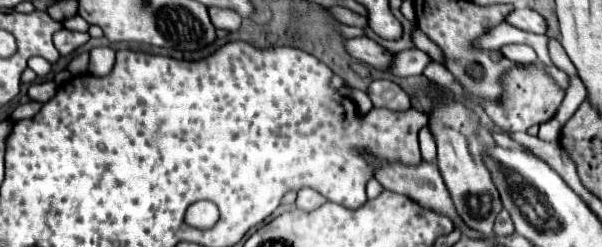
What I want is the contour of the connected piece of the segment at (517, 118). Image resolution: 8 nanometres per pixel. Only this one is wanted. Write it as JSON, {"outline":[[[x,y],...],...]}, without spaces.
{"outline":[[[529,64],[523,70],[511,70],[511,74],[505,76],[505,98],[503,102],[491,102],[483,106],[483,110],[489,114],[489,118],[503,130],[503,132],[527,132],[533,124],[547,122],[553,112],[557,112],[559,104],[563,100],[563,90],[559,90],[537,64]]]}

